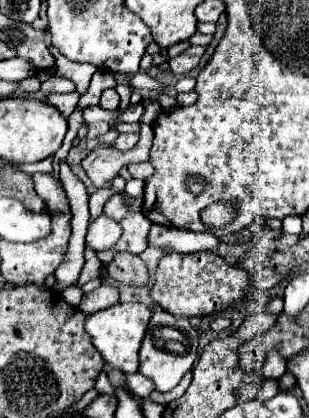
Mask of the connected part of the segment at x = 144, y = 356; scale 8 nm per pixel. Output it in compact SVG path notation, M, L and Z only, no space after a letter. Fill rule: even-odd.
M155 312L151 322L149 322L149 328L147 328L147 334L145 334L145 340L143 340L143 346L141 346L141 352L139 352L139 358L141 358L141 364L139 364L139 372L147 378L151 378L155 382L155 388L159 392L169 392L173 390L181 378L185 376L185 372L191 370L195 358L197 358L197 332L195 328L191 326L191 322L187 318L177 318L169 312ZM163 326L171 326L171 328L177 328L181 334L183 334L183 340L181 342L169 342L169 340L159 340L155 336L155 332Z

